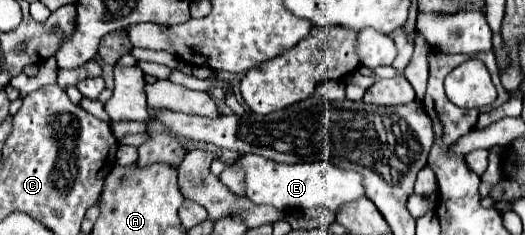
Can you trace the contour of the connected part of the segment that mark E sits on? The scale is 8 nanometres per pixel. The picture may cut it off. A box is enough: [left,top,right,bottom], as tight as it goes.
[236,153,366,213]

